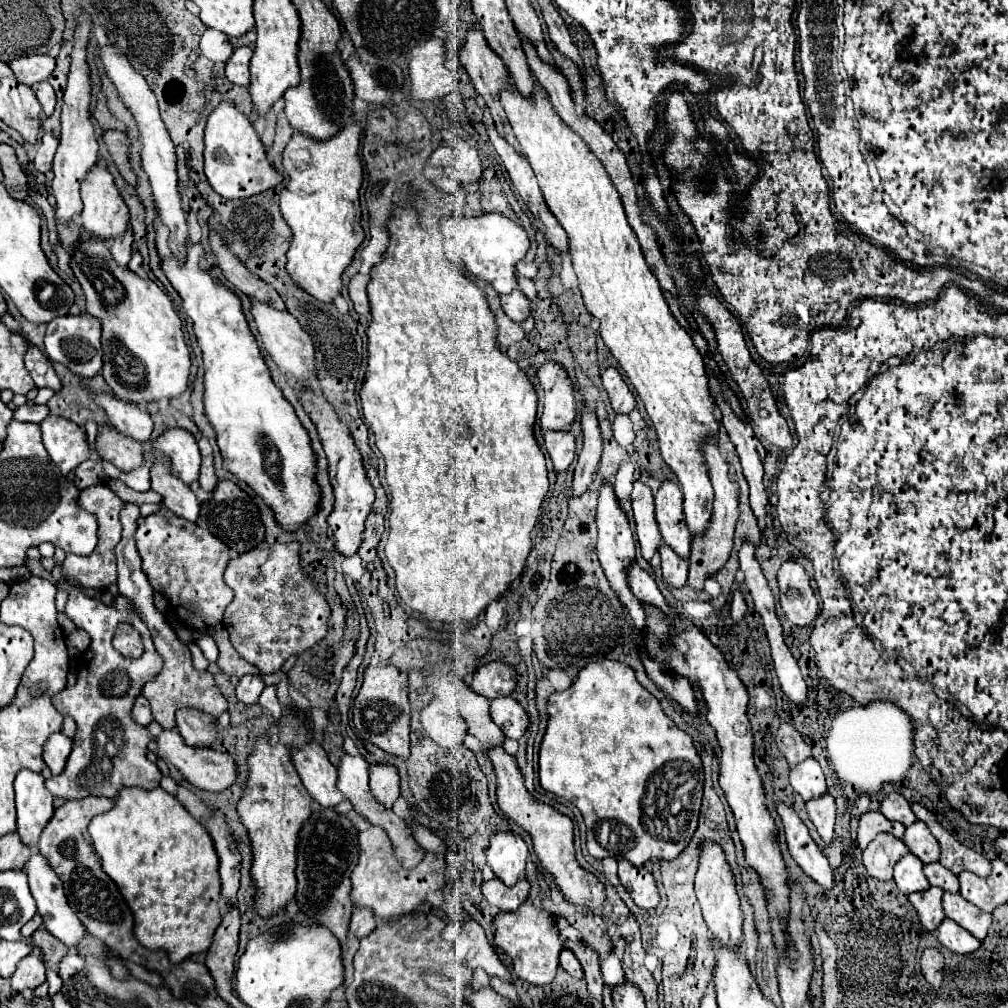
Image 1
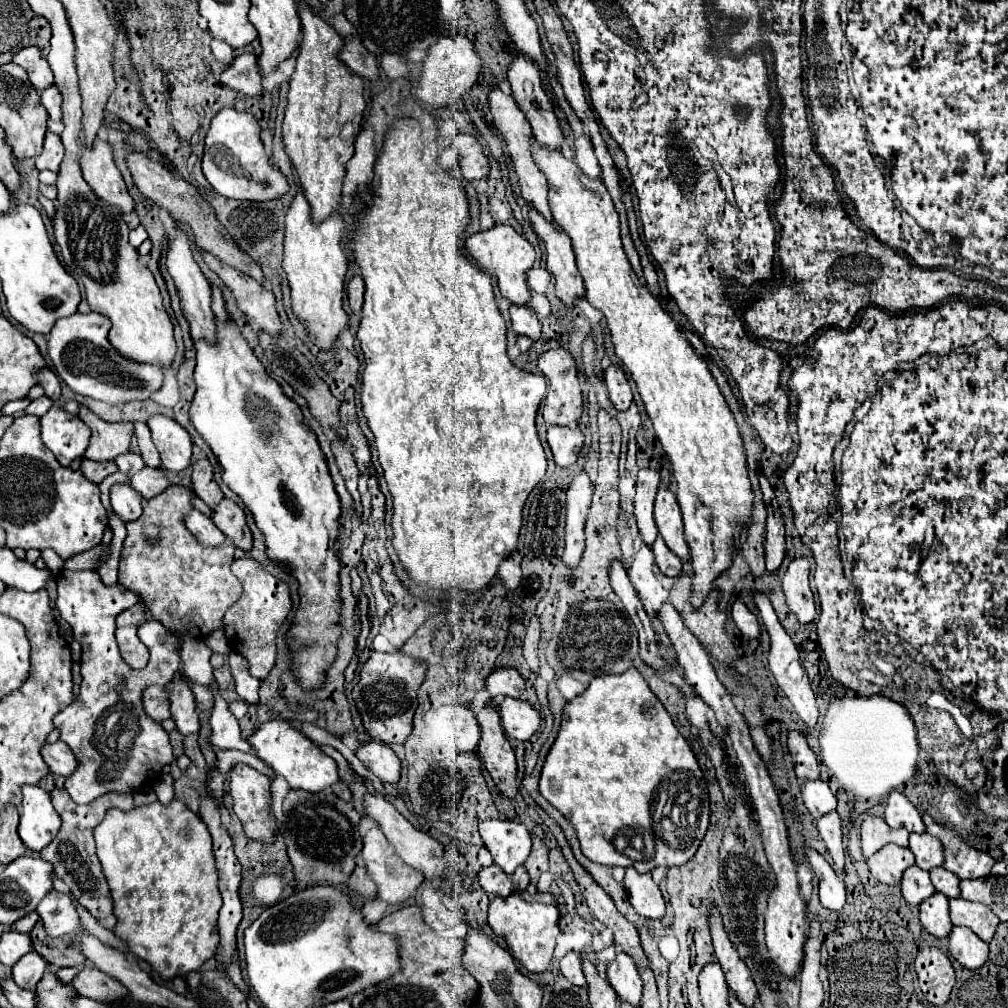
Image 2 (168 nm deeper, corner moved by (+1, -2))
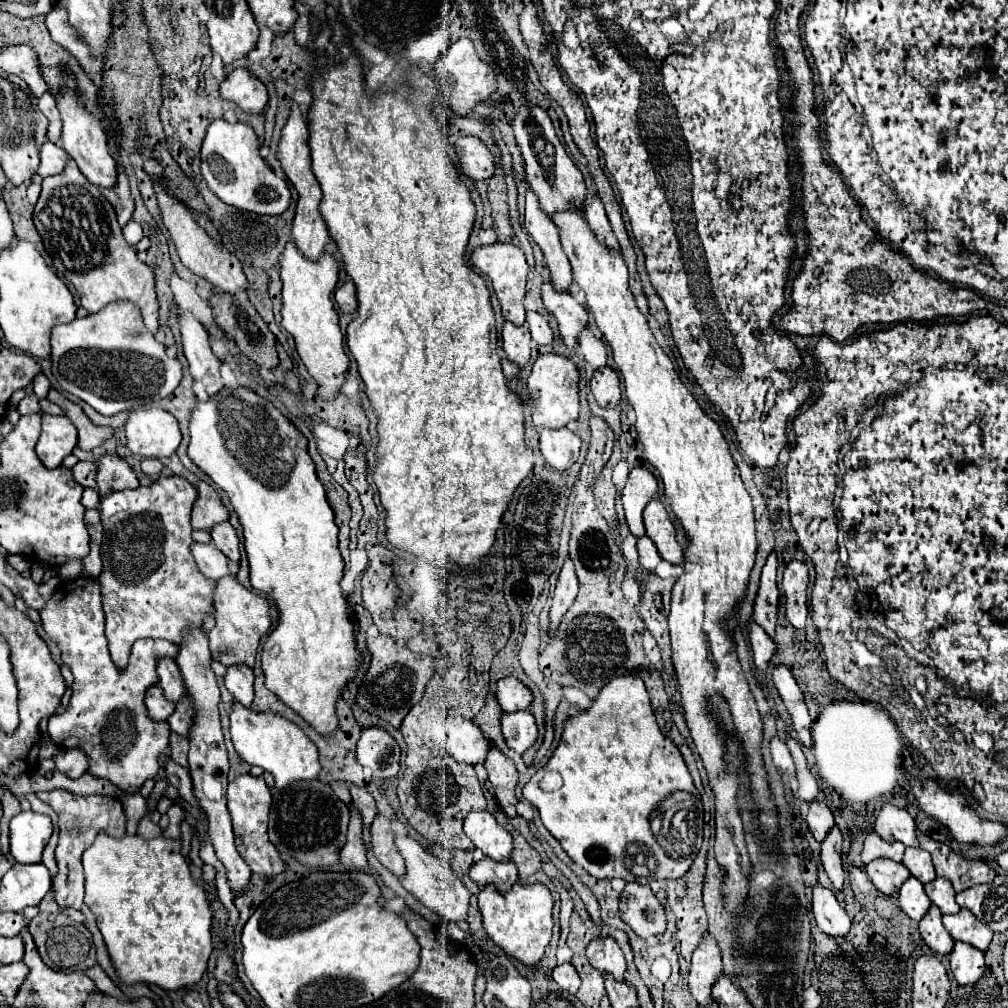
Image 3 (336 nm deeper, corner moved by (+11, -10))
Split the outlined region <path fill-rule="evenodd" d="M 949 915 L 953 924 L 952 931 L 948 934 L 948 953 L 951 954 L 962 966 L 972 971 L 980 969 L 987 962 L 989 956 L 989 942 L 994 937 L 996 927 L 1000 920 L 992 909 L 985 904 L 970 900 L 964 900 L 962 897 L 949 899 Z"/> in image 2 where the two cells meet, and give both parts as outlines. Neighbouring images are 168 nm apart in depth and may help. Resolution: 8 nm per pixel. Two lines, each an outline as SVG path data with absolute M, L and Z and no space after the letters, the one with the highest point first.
M962 897L949 899L948 904L953 926L970 928L984 942L992 941L1001 921L989 906Z
M953 926L947 938L948 953L962 966L973 971L987 962L989 943L978 938L970 928Z

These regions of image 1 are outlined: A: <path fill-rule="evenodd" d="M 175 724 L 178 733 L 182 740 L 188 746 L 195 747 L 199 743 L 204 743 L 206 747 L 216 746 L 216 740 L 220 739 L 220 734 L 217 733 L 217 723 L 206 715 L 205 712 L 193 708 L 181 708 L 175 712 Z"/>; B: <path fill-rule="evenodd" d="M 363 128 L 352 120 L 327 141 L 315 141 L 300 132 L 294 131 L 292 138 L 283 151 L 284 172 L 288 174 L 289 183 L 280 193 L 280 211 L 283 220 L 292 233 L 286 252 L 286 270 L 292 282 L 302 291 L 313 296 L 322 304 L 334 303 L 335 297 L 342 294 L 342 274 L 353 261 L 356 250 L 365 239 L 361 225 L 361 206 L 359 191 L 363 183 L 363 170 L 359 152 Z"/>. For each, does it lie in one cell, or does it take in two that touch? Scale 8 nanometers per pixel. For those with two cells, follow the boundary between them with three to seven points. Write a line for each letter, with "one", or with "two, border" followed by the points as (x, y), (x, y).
A: one
B: one

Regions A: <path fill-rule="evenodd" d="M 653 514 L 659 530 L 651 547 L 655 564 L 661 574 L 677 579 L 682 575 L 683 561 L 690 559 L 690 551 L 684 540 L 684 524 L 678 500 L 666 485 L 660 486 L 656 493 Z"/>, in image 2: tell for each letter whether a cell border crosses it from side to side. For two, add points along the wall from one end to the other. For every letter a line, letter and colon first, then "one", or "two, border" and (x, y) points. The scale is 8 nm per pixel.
A: two, border (659, 535), (664, 543), (682, 561)

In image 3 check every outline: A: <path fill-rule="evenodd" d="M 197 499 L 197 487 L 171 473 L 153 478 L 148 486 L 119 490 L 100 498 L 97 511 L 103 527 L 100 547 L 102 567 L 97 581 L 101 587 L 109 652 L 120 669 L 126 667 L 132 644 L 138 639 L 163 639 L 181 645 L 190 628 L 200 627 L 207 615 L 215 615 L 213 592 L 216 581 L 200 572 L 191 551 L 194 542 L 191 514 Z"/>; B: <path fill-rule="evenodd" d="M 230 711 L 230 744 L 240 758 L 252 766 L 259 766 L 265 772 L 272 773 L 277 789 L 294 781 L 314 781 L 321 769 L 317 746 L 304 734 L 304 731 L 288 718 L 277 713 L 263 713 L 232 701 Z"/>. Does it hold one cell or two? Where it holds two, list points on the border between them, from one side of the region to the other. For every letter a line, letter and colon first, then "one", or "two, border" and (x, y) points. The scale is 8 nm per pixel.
A: one
B: one

